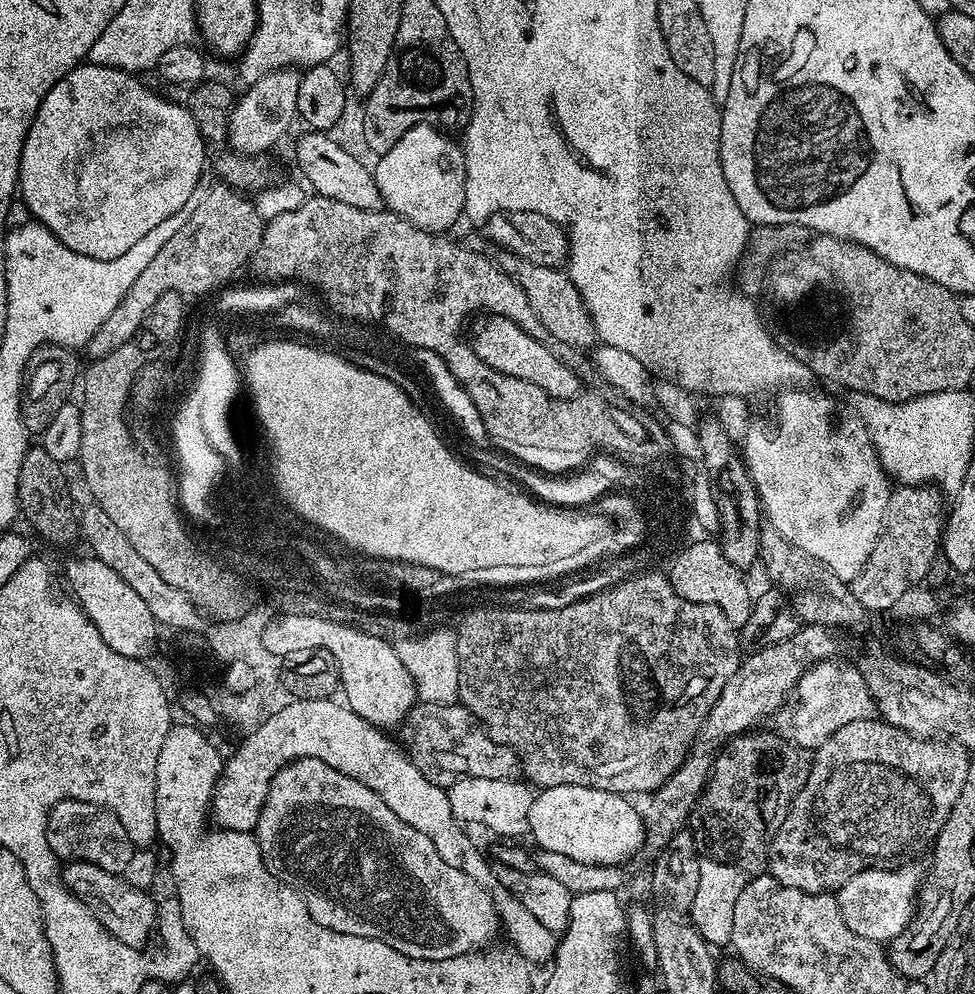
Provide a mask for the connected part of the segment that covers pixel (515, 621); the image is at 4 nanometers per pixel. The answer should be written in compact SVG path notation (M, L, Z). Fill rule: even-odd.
M646 578L635 580L615 592L605 593L594 600L588 600L588 603L576 604L576 607L565 608L561 612L477 612L475 616L468 618L467 624L463 624L462 630L458 630L456 642L459 703L476 715L476 719L484 725L490 738L494 738L494 742L504 744L512 749L514 754L518 754L521 773L525 777L529 776L527 779L537 789L543 790L554 786L590 786L594 790L621 794L651 794L659 790L670 776L683 766L684 760L690 755L690 746L697 743L700 727L704 725L714 702L718 702L726 682L730 682L730 678L734 678L738 670L742 659L742 640L730 618L726 618L726 614L722 614L718 606L706 606L706 612L696 612L698 622L686 624L690 628L672 628L666 620L666 612L662 612L662 590L672 584L668 580L660 582L661 579L652 578L656 580L654 584ZM654 586L658 586L660 590L652 592Z

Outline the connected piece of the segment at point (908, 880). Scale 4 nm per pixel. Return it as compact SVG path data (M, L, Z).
M904 864L895 872L892 866L877 866L853 871L849 880L835 893L838 910L842 910L842 919L854 934L862 934L862 938L891 942L898 934L908 929L908 924L916 914L916 898L920 894L922 883L922 868L916 864Z

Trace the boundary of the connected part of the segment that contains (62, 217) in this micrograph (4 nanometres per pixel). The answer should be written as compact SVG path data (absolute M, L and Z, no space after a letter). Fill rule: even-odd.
M79 64L42 98L22 146L19 199L26 202L35 223L86 258L109 260L126 254L154 226L186 206L206 172L204 140L196 119L181 104L159 96L140 80L139 75L110 66Z

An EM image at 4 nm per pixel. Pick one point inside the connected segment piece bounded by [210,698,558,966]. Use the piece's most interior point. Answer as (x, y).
(334, 733)

